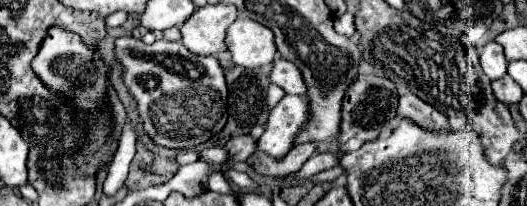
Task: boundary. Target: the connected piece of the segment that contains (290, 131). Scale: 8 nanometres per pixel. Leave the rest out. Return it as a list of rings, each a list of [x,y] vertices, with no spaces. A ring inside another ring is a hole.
[[[284,96],[270,112],[264,134],[256,140],[258,150],[282,158],[292,148],[294,136],[308,120],[308,102],[304,96]]]

